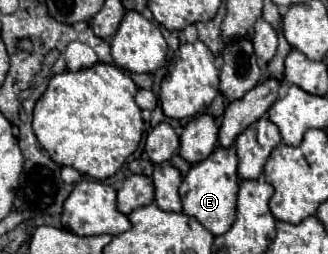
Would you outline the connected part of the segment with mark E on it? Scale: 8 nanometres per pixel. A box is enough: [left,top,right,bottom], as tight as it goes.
[180,147,240,237]

